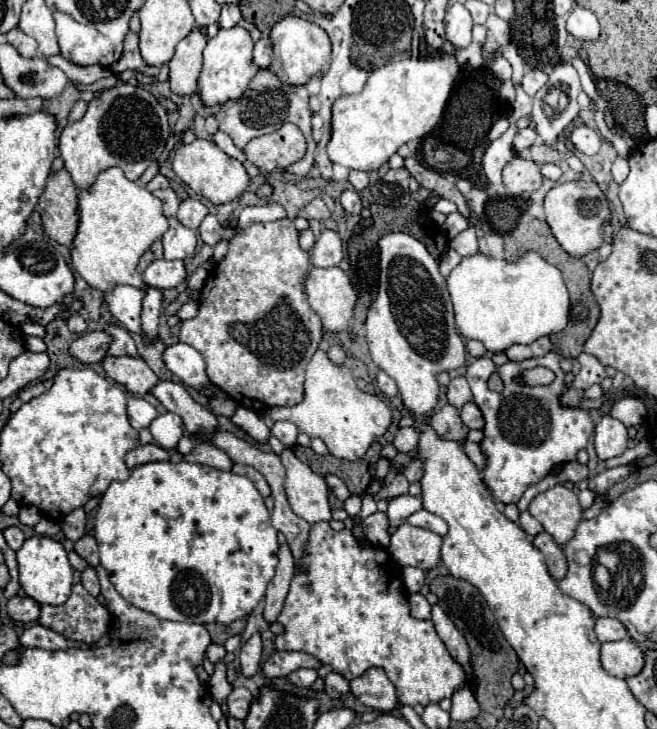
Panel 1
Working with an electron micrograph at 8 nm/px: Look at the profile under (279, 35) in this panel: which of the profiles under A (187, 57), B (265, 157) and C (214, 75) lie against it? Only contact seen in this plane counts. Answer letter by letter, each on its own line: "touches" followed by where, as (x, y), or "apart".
A: apart
B: apart
C: apart

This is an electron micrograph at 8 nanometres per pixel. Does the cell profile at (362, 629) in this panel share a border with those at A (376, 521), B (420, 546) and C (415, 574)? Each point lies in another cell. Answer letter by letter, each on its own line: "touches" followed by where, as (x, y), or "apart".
A: touches (375, 545)
B: touches (394, 558)
C: touches (403, 581)

